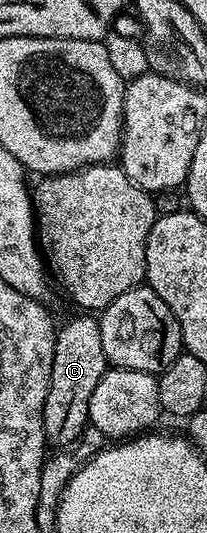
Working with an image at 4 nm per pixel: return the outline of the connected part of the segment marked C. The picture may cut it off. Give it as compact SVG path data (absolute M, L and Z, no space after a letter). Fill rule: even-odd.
M78 312L75 318L57 327L52 356L52 380L44 400L44 432L51 447L73 447L78 437L85 432L90 420L88 400L92 400L92 392L96 384L100 384L107 369L104 344L100 344L100 324L93 313Z

